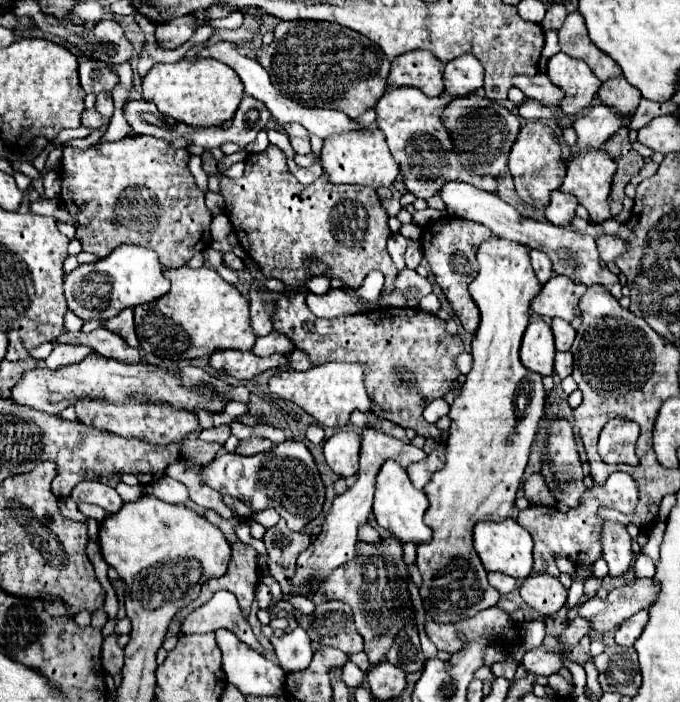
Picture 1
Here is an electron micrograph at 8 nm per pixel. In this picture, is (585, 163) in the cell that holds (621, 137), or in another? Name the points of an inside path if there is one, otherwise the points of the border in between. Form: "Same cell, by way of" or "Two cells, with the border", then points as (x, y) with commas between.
Two cells, with the border (603, 149), (617, 166), (609, 195), (610, 208)

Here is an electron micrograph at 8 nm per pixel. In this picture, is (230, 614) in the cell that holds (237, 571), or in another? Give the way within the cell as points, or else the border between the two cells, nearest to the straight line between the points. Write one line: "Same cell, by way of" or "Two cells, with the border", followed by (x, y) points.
Two cells, with the border (181, 624), (187, 618), (187, 615), (201, 608), (206, 602), (209, 602), (213, 595), (220, 590), (227, 590), (235, 594), (242, 614), (247, 617)

